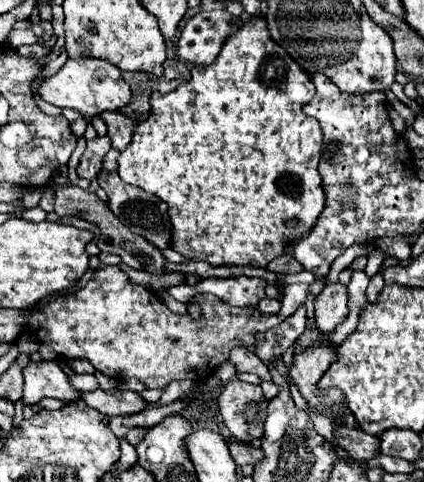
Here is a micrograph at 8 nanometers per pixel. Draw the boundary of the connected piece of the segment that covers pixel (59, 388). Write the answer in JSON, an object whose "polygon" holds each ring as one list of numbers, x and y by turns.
{"polygon":[[41,361,39,365,29,363,23,371,25,393,23,403,35,405,43,397,53,397,59,401,77,401,79,389,69,383,69,377,53,361]]}

